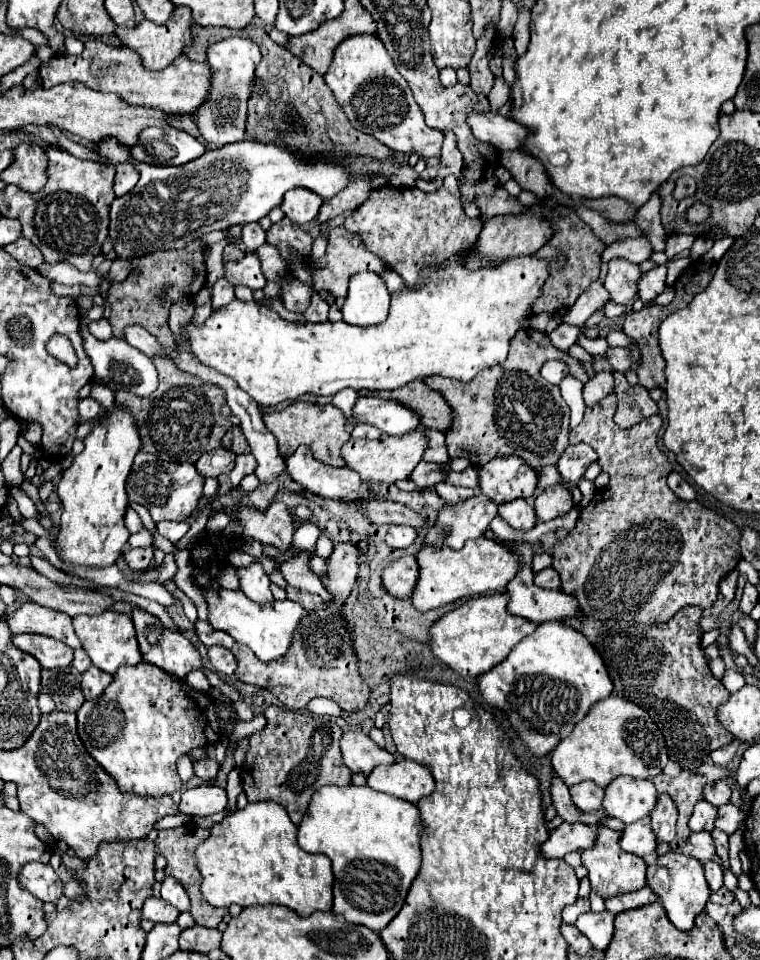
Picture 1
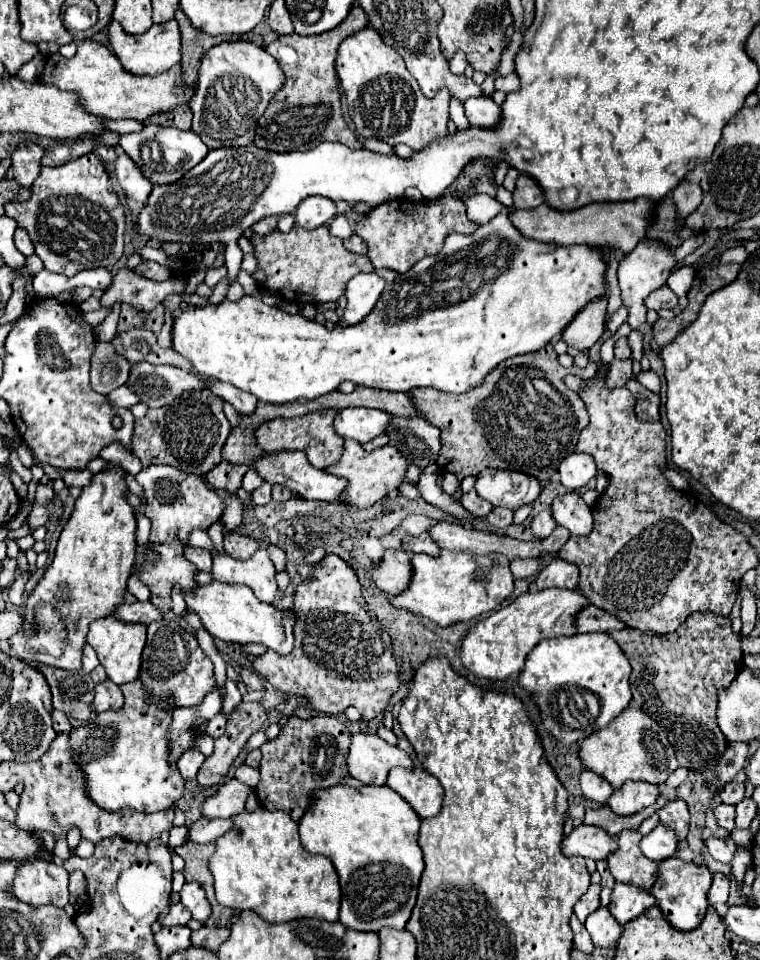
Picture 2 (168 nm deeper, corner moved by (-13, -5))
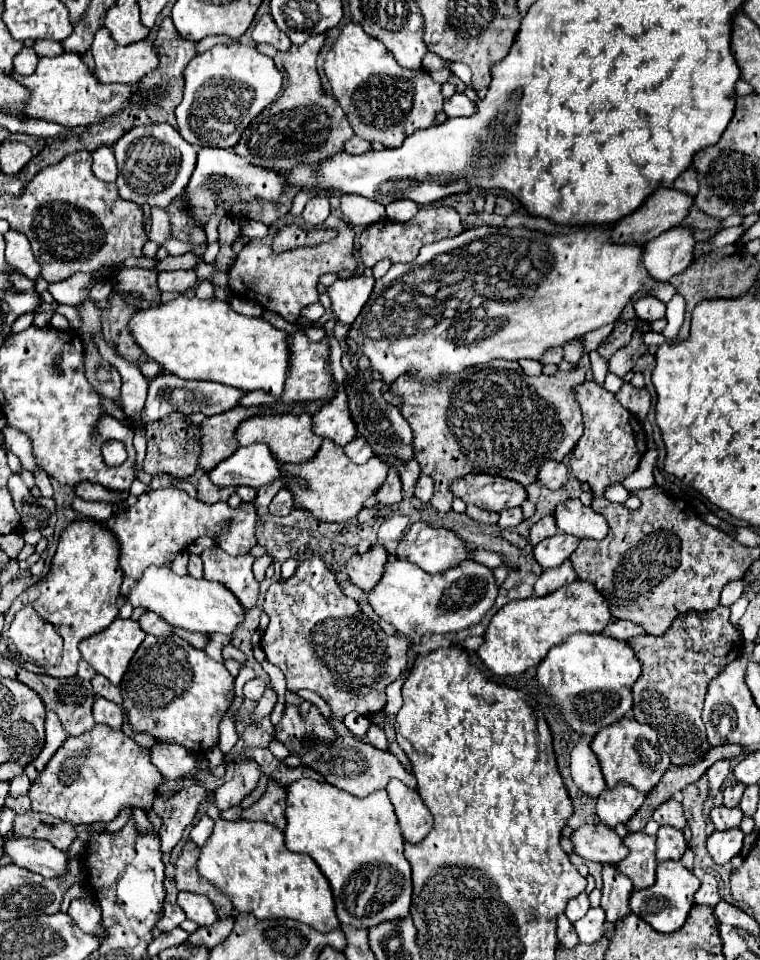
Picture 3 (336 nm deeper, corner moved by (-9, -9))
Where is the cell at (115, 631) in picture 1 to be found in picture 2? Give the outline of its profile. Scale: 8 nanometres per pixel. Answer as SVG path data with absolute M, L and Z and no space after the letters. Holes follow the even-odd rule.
M112 616L94 620L88 632L88 644L96 650L100 664L104 666L108 678L116 684L126 684L138 678L142 666L142 650L146 644L146 626L144 624L126 624Z

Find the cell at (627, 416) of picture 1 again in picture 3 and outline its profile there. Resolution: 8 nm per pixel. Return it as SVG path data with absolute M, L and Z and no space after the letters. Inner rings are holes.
M624 384L616 394L616 400L620 400L620 404L630 410L638 420L644 420L650 408L650 394L646 388L634 388L632 384Z

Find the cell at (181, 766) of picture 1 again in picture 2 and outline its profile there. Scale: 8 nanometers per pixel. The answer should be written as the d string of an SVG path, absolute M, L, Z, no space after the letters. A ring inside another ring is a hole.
M198 748L186 750L186 752L180 756L180 760L178 760L178 770L180 770L180 774L182 774L186 780L196 778L198 768L200 768L200 764L204 762L204 758L206 758L206 756L204 756Z

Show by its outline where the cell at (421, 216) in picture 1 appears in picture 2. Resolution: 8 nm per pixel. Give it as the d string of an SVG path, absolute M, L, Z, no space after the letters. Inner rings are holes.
M440 196L436 200L398 198L374 206L356 224L356 236L368 244L368 256L376 268L390 268L406 274L418 260L438 254L448 234L474 234L480 226L466 216L466 206L456 196Z

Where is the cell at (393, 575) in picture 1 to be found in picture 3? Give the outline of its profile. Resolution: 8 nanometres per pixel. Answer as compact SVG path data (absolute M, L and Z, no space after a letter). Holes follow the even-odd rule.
M374 544L364 554L354 554L346 562L346 572L350 576L350 582L362 588L364 592L372 590L372 586L376 586L376 582L380 580L380 574L384 574L386 558L388 558L388 552L380 544Z

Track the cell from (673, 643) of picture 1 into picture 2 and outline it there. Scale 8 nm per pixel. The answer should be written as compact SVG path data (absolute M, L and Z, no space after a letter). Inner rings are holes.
M694 612L674 634L622 628L610 630L608 636L618 642L634 670L634 676L630 676L634 704L668 730L680 766L694 772L714 770L728 746L716 722L718 692L728 688L744 668L740 636L732 632L730 618Z

